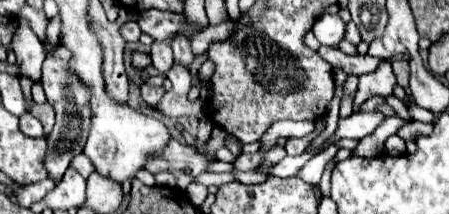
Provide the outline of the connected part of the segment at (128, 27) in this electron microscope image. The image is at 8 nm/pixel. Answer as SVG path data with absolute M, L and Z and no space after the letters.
M125 22L119 32L125 38L125 42L137 42L139 36L141 36L141 28L139 28L137 22Z

